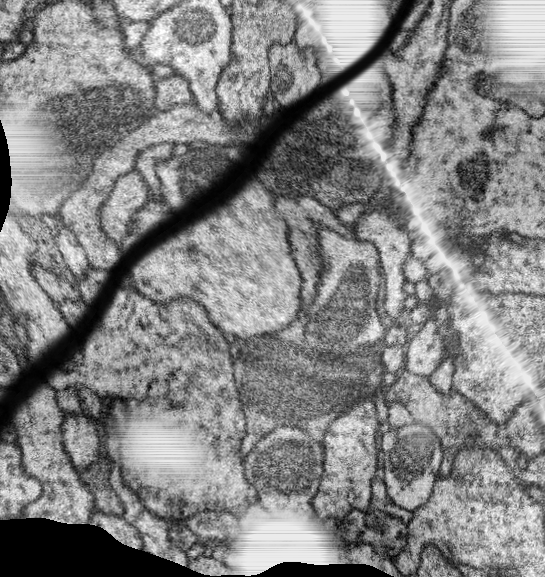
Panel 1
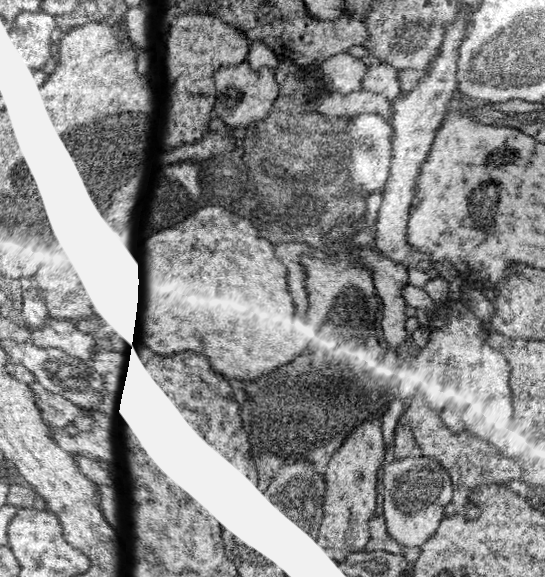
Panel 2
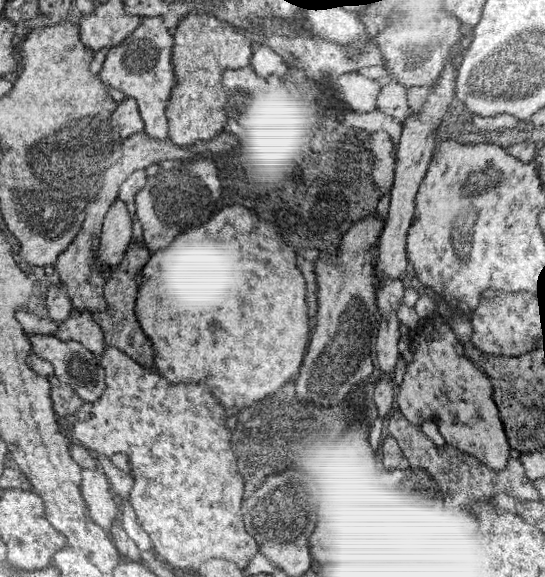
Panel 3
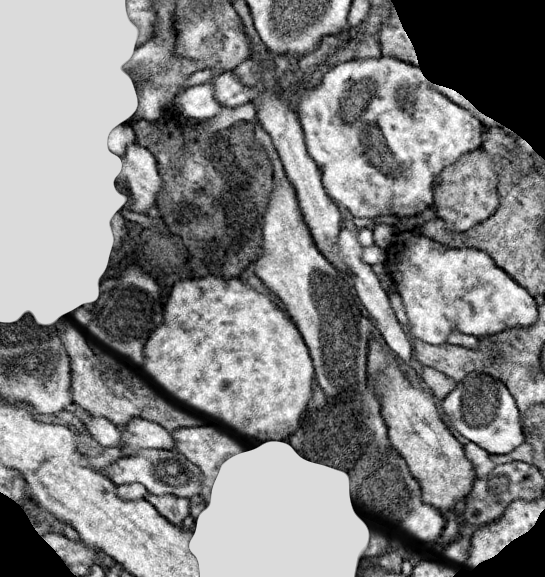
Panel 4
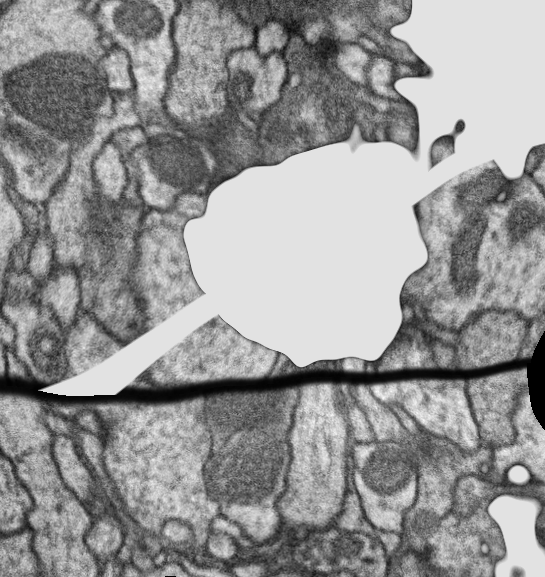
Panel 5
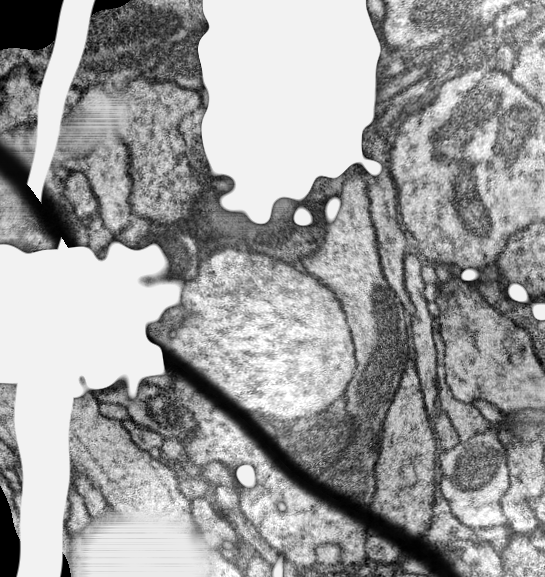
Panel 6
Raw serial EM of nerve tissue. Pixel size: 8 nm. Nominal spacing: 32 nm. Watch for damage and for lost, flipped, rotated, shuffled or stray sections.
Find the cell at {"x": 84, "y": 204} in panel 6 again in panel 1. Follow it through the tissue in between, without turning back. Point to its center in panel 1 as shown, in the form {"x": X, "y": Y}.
{"x": 173, "y": 92}

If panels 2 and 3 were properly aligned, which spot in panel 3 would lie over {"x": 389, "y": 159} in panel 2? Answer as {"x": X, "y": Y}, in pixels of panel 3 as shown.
{"x": 395, "y": 172}

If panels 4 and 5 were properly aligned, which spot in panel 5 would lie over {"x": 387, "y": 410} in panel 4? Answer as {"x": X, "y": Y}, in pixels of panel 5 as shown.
{"x": 302, "y": 410}

